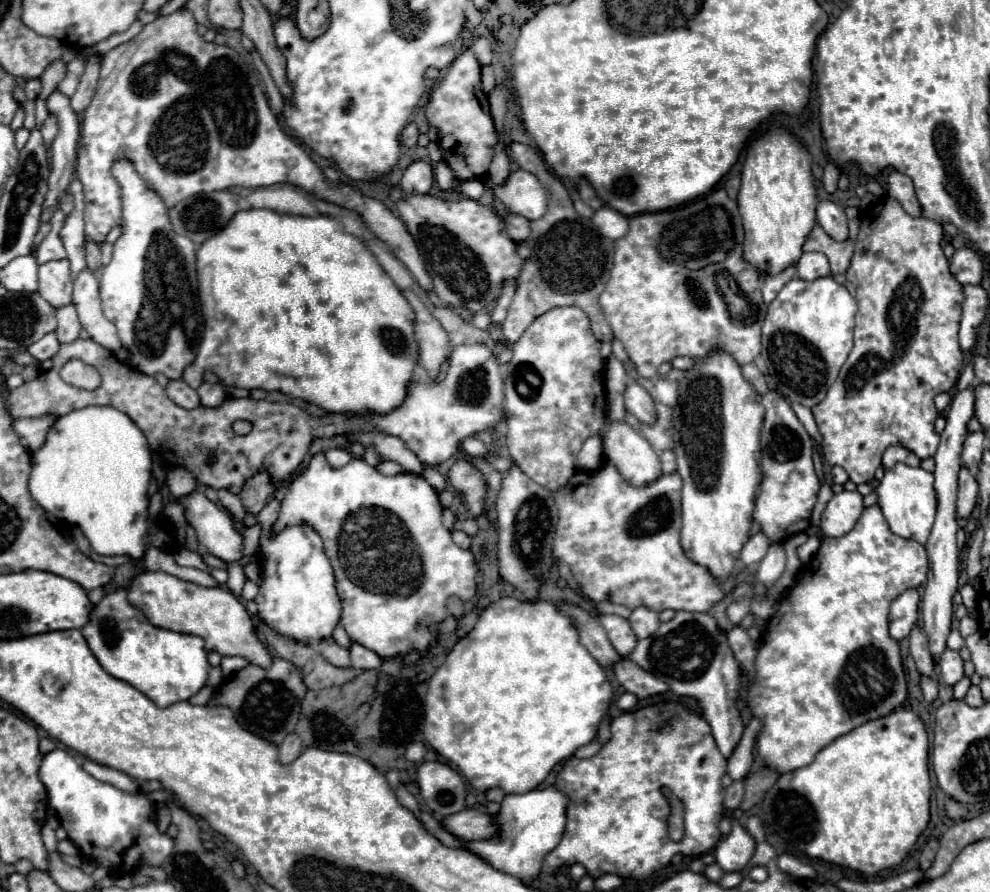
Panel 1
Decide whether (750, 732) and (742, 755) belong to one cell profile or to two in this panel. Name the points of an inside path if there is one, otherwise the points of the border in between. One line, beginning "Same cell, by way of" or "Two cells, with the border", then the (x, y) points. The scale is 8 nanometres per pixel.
Same cell, by way of (748, 744)

